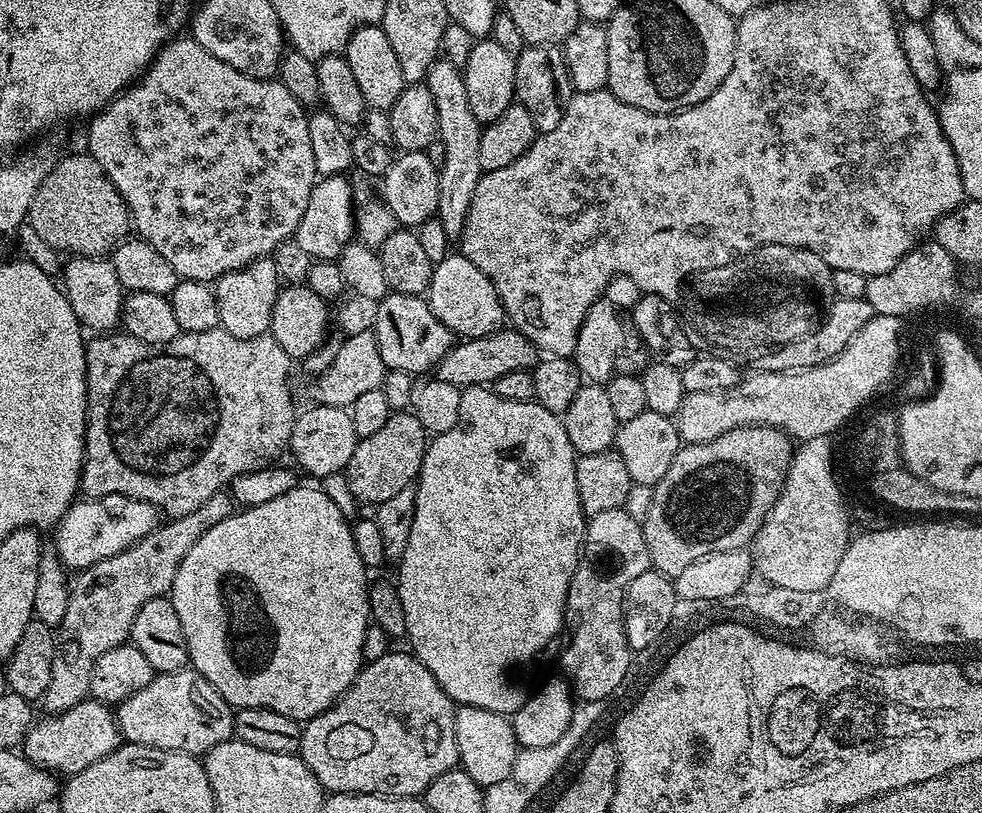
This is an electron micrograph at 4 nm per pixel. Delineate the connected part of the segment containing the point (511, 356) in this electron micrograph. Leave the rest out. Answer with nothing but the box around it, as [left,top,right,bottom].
[434,326,538,390]

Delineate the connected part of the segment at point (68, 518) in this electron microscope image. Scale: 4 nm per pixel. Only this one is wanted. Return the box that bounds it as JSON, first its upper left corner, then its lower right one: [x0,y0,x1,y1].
[54,494,162,570]

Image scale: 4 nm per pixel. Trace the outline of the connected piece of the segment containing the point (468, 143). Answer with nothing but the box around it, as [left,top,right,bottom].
[427,58,482,241]

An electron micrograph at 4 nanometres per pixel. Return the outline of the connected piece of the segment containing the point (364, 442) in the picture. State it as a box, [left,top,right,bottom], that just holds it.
[346,411,430,506]

